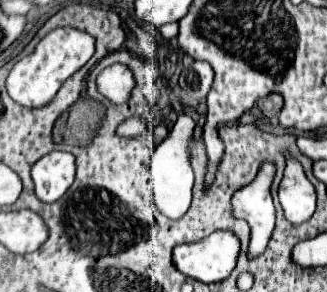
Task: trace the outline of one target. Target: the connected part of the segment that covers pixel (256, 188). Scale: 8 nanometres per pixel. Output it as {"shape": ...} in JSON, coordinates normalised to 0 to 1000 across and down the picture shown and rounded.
{"shape":[[[801,555],[777,623],[722,651],[722,664],[709,664],[703,685],[709,733],[722,747],[746,747],[771,781],[765,863],[758,863],[765,884],[783,884],[813,856],[820,815],[832,808],[838,788],[838,699],[826,671],[838,596],[844,568],[832,555]]]}

